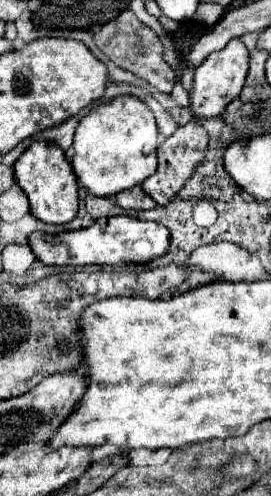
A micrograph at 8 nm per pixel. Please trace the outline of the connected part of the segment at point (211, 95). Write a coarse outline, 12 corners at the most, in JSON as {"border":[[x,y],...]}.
{"border":[[240,39],[204,59],[188,109],[218,117],[240,95],[248,51]]}

